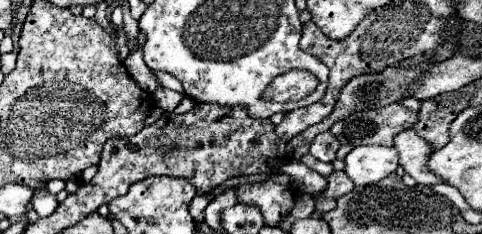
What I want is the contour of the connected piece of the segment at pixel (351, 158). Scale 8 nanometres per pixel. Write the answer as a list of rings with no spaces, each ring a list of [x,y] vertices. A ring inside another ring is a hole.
[[[356,146],[344,158],[344,172],[354,184],[374,184],[398,168],[398,152],[386,146]]]

